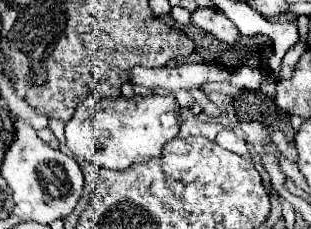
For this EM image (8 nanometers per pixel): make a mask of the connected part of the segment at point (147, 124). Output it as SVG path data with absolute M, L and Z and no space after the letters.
M88 96L66 122L66 146L74 156L108 170L126 170L132 162L160 156L166 142L178 136L182 118L174 96L134 96L134 98L94 98Z

